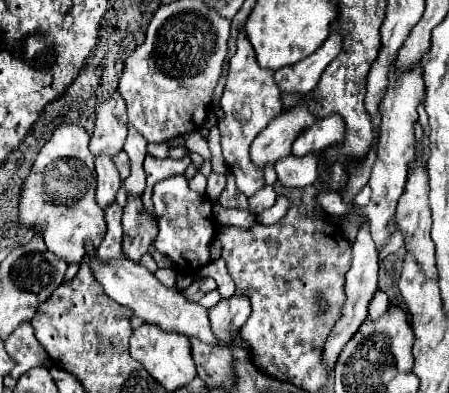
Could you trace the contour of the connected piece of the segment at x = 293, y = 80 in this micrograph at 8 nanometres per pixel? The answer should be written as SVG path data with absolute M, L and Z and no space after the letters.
M333 29L331 35L327 37L327 41L309 57L281 67L275 71L275 79L281 87L283 93L291 93L291 91L301 91L303 95L313 91L319 83L321 73L325 71L325 67L341 53L341 31Z

